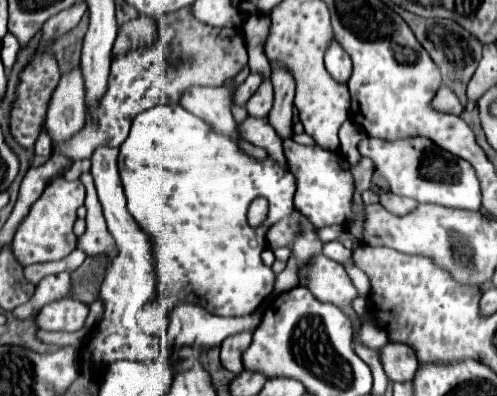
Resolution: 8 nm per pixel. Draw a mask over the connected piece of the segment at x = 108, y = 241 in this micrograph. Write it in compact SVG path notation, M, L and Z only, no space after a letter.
M83 172L79 176L79 180L83 182L83 186L87 188L87 196L85 196L85 206L87 206L87 230L83 232L83 236L77 238L77 248L83 250L87 256L95 256L95 254L105 254L105 256L113 256L115 252L115 242L107 230L105 218L103 218L103 210L95 192L95 184L89 172Z

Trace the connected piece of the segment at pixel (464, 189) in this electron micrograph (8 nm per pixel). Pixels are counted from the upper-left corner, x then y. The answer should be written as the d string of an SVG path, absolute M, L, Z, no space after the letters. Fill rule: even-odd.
M363 138L359 142L359 152L363 156L373 158L375 170L389 180L391 192L399 196L451 208L465 208L465 210L481 208L481 188L471 164L459 160L457 156L451 156L449 152L443 152L429 138L407 138L395 142L379 138Z

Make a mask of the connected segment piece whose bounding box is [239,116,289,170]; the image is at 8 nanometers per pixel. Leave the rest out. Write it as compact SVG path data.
M249 116L241 126L239 132L245 140L249 140L255 146L261 146L267 150L267 154L277 162L283 164L289 170L289 164L283 156L283 140L277 136L277 132L269 126L267 118L253 118Z

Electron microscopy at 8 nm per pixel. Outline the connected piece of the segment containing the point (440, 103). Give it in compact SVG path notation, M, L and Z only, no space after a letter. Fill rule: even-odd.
M447 86L439 88L439 92L435 94L435 100L431 100L431 106L439 112L447 112L447 114L455 114L455 116L463 112L463 106L461 106L459 98Z

